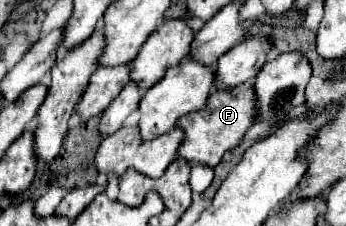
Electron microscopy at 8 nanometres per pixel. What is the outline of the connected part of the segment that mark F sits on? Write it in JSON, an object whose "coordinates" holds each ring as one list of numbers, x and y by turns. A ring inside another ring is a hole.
{"coordinates":[[243,83,241,87,231,87,229,91,213,91,209,95,207,107,195,113,187,113,179,119,179,127,185,131,185,139,179,147,179,155,187,161,197,161,209,167,217,167,225,151,237,147,243,141,245,131,255,123,257,99,253,83]]}

